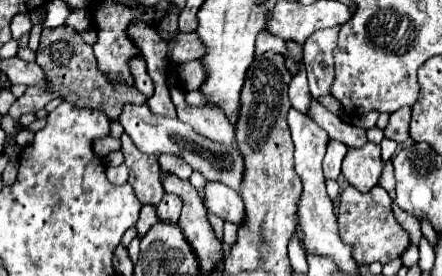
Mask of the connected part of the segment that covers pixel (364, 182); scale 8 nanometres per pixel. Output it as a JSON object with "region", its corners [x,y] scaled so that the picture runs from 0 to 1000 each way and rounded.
{"region":[[[826,518],[821,533],[794,533],[776,576],[781,649],[812,692],[835,692],[853,670],[867,620],[862,533],[853,518]]]}

